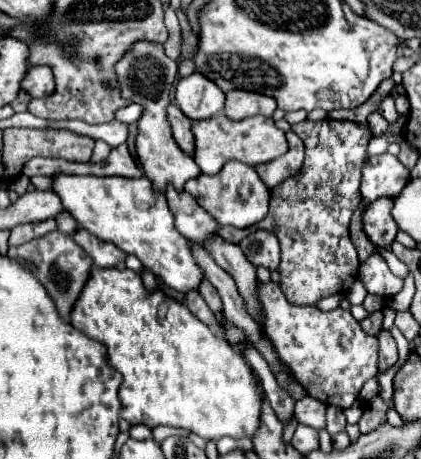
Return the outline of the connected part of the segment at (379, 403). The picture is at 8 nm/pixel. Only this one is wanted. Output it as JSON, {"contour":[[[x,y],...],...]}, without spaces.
{"contour":[[[375,397],[373,401],[365,403],[365,407],[363,407],[363,417],[359,419],[361,433],[375,431],[381,423],[385,423],[385,421],[387,421],[387,417],[385,417],[387,409],[389,409],[389,405],[387,405],[381,397]]]}

